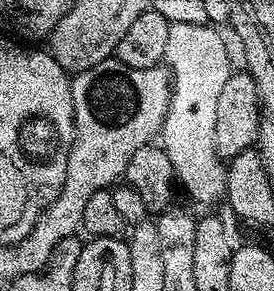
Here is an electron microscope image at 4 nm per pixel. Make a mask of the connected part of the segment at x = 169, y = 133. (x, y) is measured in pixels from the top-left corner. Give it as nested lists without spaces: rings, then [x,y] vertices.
[[[173,24],[169,30],[169,42],[163,55],[171,77],[171,105],[163,123],[162,147],[167,149],[175,167],[178,183],[199,204],[215,204],[227,195],[227,170],[224,161],[215,152],[213,125],[217,122],[217,98],[225,82],[233,75],[231,60],[227,57],[227,44],[218,36],[214,27],[207,24]]]

